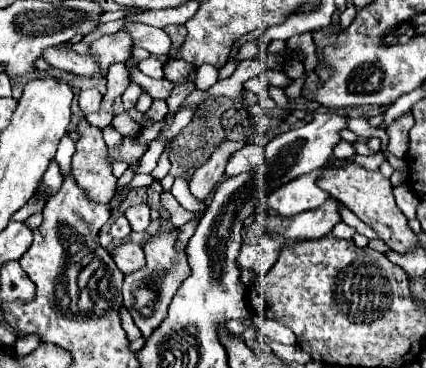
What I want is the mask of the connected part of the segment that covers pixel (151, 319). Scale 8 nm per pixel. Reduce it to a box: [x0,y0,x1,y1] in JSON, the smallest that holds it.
[123,229,189,337]

